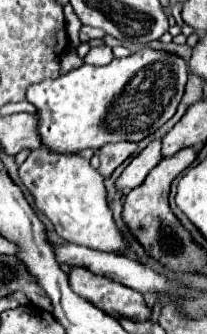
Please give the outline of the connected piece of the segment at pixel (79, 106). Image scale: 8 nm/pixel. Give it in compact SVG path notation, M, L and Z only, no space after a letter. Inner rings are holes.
M143 48L127 58L113 60L107 66L89 66L83 64L69 74L63 74L55 80L45 80L29 86L27 102L37 108L37 130L43 146L59 154L77 154L85 148L101 148L105 144L115 144L121 140L141 142L159 130L177 110L177 104L183 98L183 88L187 82L187 62L179 56Z

